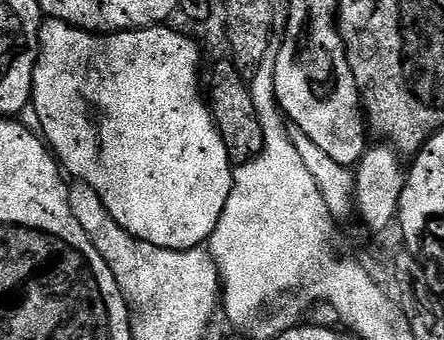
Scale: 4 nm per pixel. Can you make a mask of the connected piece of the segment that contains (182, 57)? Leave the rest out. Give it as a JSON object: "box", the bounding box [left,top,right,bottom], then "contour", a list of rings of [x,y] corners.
{"box":[31,18,234,251],"contour":[[[46,18],[41,25],[41,49],[37,53],[37,64],[35,65],[35,73],[33,74],[33,98],[31,106],[35,109],[35,113],[39,113],[39,121],[41,122],[41,135],[46,144],[51,148],[56,160],[61,164],[62,168],[74,180],[91,185],[91,189],[95,189],[99,193],[99,197],[103,201],[105,208],[111,213],[111,217],[115,217],[115,221],[119,221],[119,225],[123,225],[123,229],[127,229],[127,233],[131,233],[139,241],[147,241],[151,245],[159,245],[163,249],[171,249],[172,251],[192,251],[200,248],[202,244],[208,240],[210,233],[215,229],[215,225],[219,225],[219,217],[223,213],[223,209],[227,205],[227,197],[231,193],[231,185],[233,184],[234,164],[229,161],[227,153],[227,145],[223,145],[223,137],[219,133],[219,129],[213,120],[213,113],[209,109],[206,96],[203,94],[203,83],[197,80],[197,66],[201,63],[201,51],[197,48],[197,43],[193,39],[188,39],[181,31],[172,31],[169,25],[158,25],[156,27],[141,27],[138,31],[114,31],[112,33],[94,33],[85,31],[81,27],[72,27],[70,23],[64,23],[58,19]]]}

